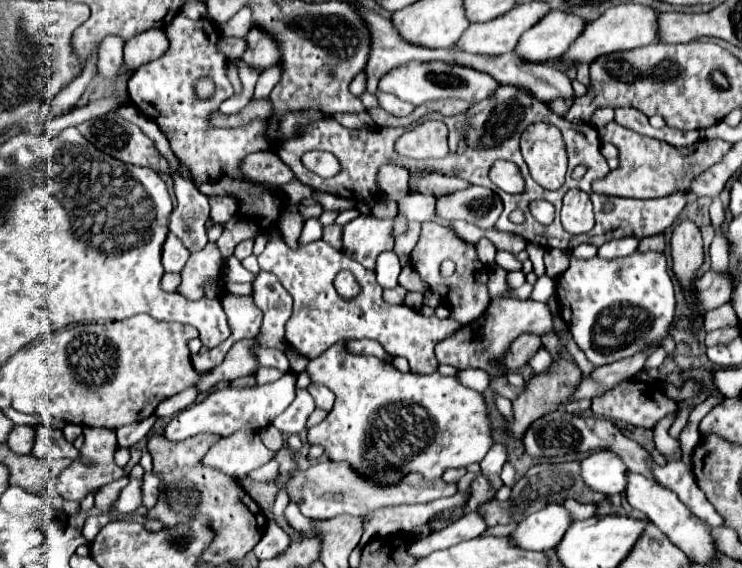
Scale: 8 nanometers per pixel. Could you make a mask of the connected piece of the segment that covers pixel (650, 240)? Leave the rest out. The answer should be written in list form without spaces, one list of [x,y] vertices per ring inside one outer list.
[[[658,233],[658,235],[644,237],[644,239],[640,241],[638,251],[662,251],[664,247],[666,247],[666,235],[664,235],[664,233]]]

